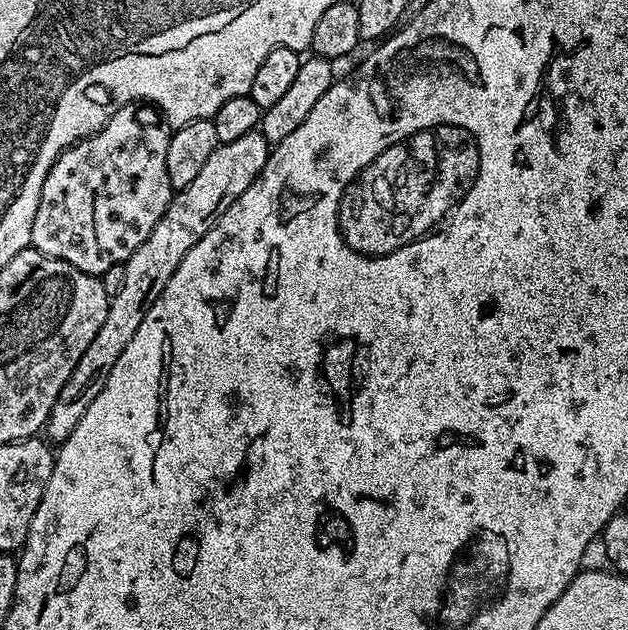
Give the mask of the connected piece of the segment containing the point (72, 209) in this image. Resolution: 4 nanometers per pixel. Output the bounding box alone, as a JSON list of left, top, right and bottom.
[31,103,174,275]

